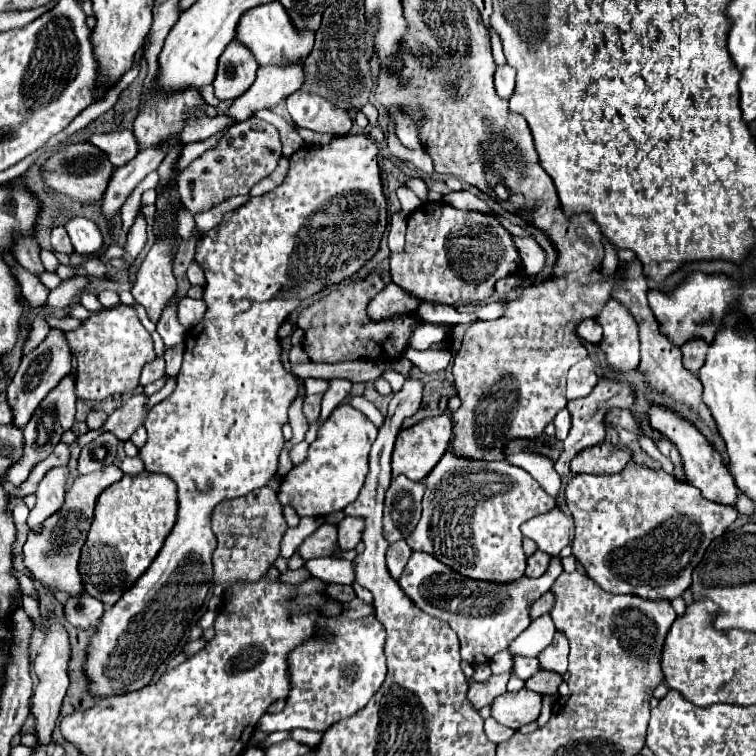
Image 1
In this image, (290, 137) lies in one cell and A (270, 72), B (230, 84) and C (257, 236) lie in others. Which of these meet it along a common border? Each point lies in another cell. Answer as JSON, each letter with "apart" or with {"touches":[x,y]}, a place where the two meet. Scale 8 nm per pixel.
{"A":{"touches":[259,109]},"B":"apart","C":{"touches":[296,150]}}

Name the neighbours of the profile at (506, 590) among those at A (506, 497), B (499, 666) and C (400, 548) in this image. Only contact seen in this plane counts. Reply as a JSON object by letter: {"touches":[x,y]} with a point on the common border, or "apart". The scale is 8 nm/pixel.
{"A":{"touches":[461,573]},"B":{"touches":[497,653]},"C":{"touches":[405,565]}}

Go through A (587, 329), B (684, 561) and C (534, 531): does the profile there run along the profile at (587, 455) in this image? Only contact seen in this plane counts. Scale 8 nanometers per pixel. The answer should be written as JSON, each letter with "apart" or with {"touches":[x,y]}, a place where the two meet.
{"A":"apart","B":{"touches":[602,474]},"C":"apart"}

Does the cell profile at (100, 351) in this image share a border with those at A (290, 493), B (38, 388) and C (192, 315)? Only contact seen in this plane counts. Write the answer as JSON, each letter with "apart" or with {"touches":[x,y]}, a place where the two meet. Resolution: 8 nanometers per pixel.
{"A":"apart","B":{"touches":[68,344]},"C":"apart"}

